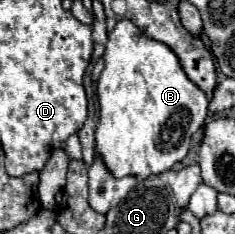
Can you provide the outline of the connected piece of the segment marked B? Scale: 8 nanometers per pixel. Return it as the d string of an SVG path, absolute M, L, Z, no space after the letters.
M121 19L109 33L105 47L105 69L97 81L99 99L99 123L95 129L97 153L105 161L105 167L113 177L139 177L149 179L163 171L169 171L175 163L183 161L191 147L191 135L203 125L209 109L207 95L189 81L179 65L177 55L163 43L147 39L131 21Z

